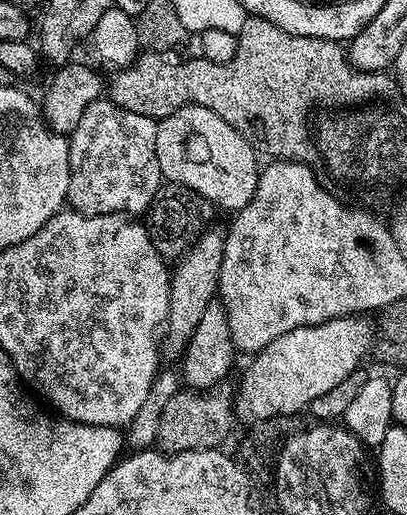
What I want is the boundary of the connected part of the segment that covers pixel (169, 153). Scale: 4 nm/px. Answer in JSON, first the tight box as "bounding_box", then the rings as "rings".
{"bounding_box":[156,106,259,213],"rings":[[[188,106],[157,120],[157,125],[156,161],[160,161],[163,180],[183,183],[188,189],[200,193],[215,208],[223,207],[224,210],[230,211],[229,213],[242,211],[244,205],[252,201],[252,193],[256,193],[258,184],[259,156],[256,154],[256,148],[243,135],[236,133],[236,129],[232,129],[232,125],[224,121],[224,117],[216,117],[212,109]]]}

